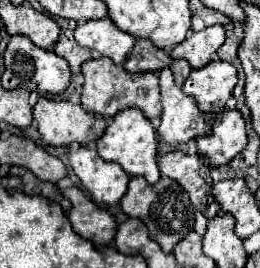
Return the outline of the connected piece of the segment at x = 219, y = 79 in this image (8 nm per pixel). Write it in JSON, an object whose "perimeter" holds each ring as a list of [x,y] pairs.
{"perimeter":[[[214,60],[200,70],[192,70],[182,88],[196,98],[202,112],[220,112],[232,96],[236,82],[236,68],[230,62]]]}

